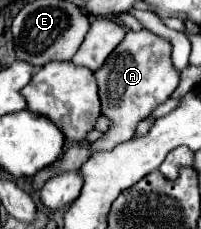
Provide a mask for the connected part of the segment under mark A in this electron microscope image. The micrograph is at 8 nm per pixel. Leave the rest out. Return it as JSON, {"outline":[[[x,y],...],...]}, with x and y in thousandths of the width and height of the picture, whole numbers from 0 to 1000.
{"outline":[[[711,127],[711,135],[642,135],[622,153],[622,170],[532,249],[512,293],[473,310],[473,345],[483,345],[483,371],[493,371],[502,493],[552,528],[542,572],[522,572],[512,598],[483,607],[473,624],[423,624],[423,633],[373,624],[373,633],[353,633],[274,721],[254,721],[254,729],[234,729],[234,738],[214,738],[174,764],[174,825],[204,825],[214,799],[244,773],[264,773],[274,755],[333,747],[333,738],[393,738],[463,668],[562,651],[572,633],[662,598],[682,537],[701,520],[741,511],[751,485],[771,485],[801,450],[821,450],[861,415],[861,397],[891,371],[891,310],[851,275],[841,179],[781,162],[771,144],[751,144],[731,127]]]}

